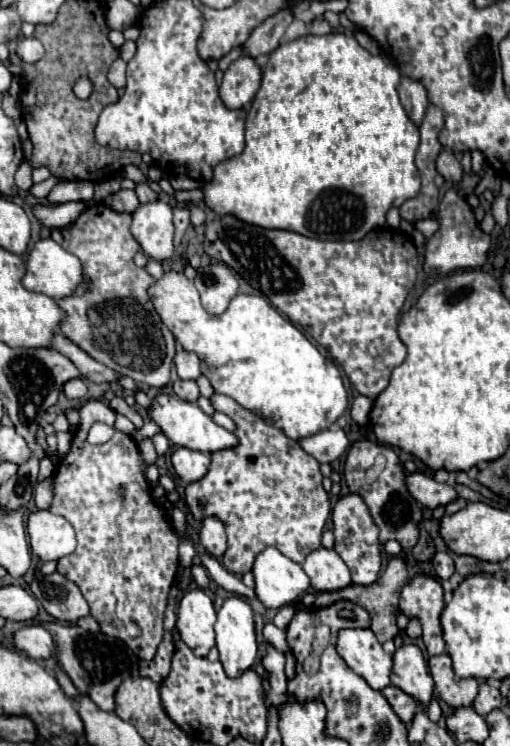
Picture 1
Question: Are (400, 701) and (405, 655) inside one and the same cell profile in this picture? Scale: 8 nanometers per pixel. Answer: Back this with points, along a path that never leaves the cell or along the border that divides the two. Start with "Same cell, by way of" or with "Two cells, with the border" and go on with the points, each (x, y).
Two cells, with the border (391, 683), (400, 688), (401, 691), (412, 696), (413, 699), (416, 699), (420, 708)

